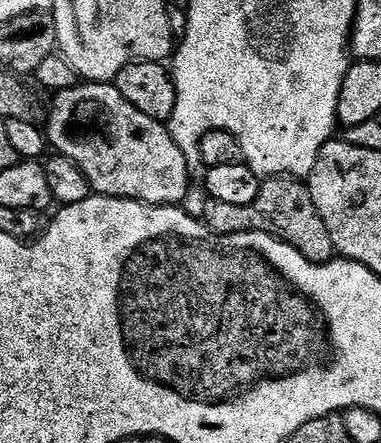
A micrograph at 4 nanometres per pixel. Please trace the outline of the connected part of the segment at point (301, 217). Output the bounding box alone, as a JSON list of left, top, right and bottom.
[201,176,335,263]

